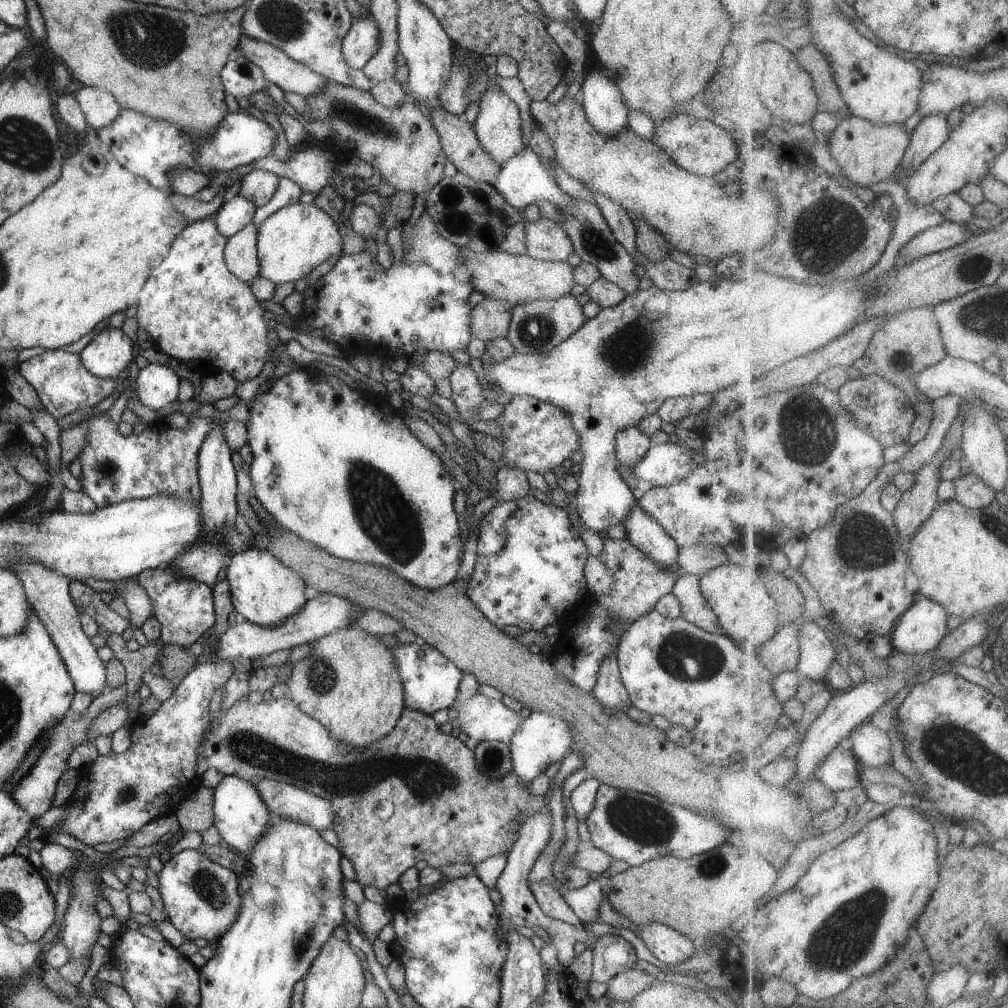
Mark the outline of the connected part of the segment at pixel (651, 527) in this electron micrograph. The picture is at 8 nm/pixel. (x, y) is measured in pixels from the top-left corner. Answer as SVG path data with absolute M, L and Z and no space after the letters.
M638 502L632 512L622 522L626 528L626 536L638 550L647 554L654 562L672 572L680 570L678 557L679 546L670 538L664 529L650 514L646 514Z

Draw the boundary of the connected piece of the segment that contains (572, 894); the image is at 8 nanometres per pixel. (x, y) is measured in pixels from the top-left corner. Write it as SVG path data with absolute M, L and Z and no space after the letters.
M591 879L586 886L578 890L567 889L563 893L565 902L584 926L600 920L600 902L604 900L601 890L604 881Z

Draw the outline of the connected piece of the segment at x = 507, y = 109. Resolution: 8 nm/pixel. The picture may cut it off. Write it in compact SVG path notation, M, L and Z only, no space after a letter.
M499 86L490 87L481 94L479 112L473 127L481 147L485 148L500 166L526 146L526 138L521 132L518 106Z

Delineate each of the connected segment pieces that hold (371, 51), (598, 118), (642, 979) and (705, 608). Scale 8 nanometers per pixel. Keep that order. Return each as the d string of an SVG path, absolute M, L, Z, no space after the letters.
M365 8L367 13L351 19L351 27L343 38L341 46L344 60L355 69L362 70L363 66L378 52L381 38L379 24Z
M588 70L584 73L583 83L579 93L580 102L583 104L587 119L594 125L596 130L605 136L616 136L622 129L628 129L629 108L625 103L622 92L620 92L612 79L604 70Z
M629 969L607 983L606 998L614 1002L630 1001L636 994L640 994L642 990L652 986L655 982L655 977L646 971Z
M681 574L673 586L674 596L682 609L682 616L692 624L711 633L722 633L717 618L699 587L699 577Z

